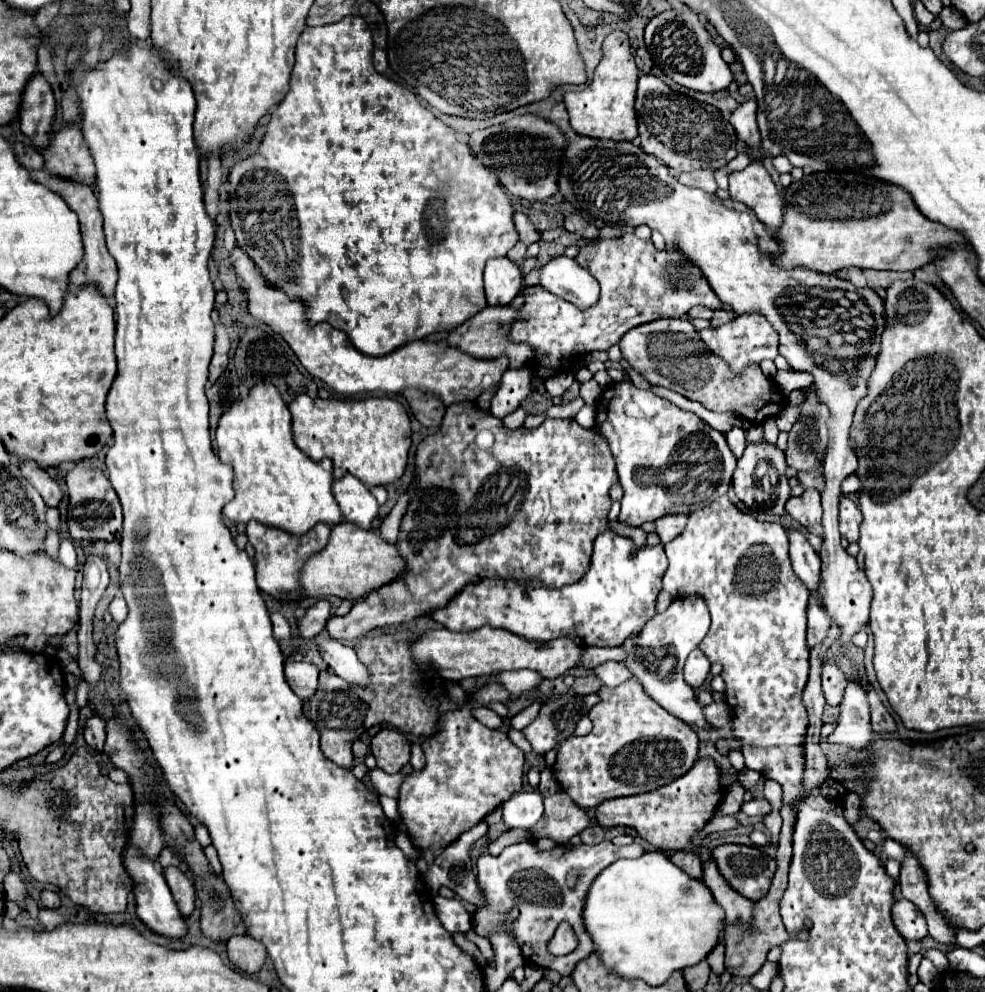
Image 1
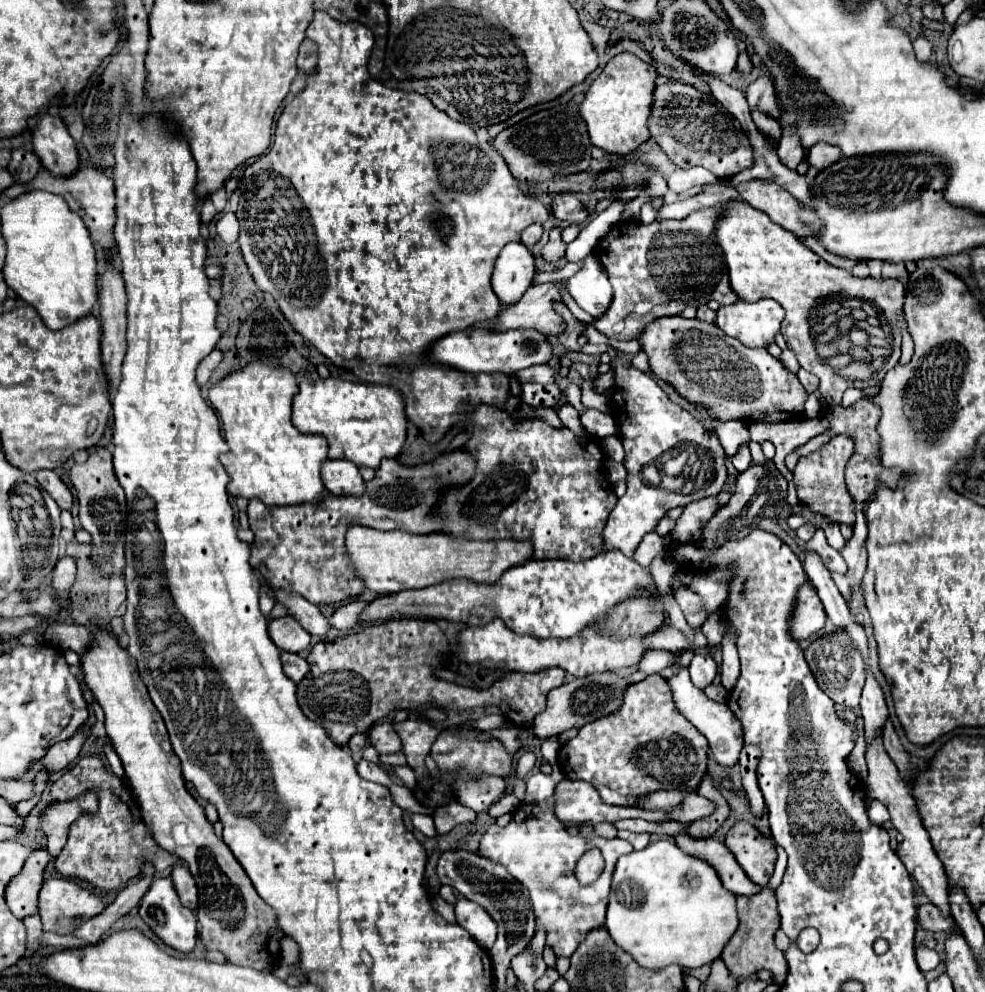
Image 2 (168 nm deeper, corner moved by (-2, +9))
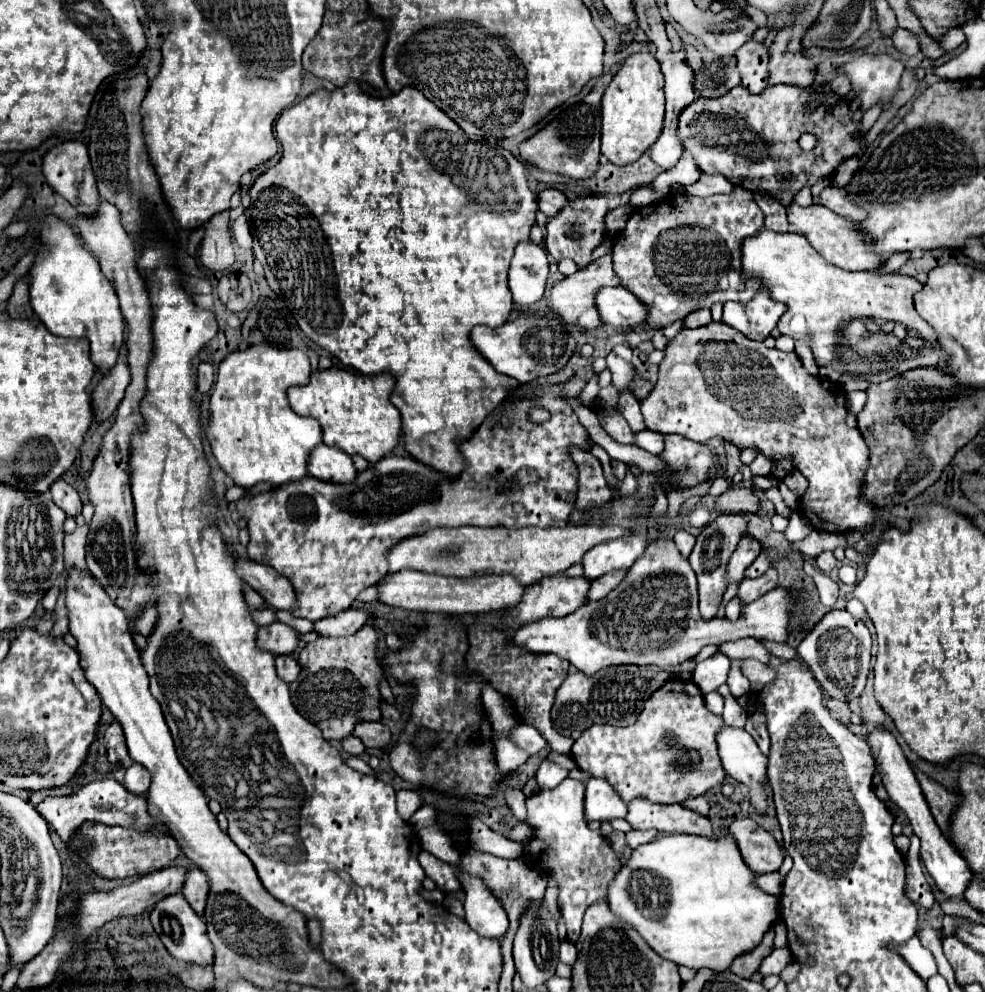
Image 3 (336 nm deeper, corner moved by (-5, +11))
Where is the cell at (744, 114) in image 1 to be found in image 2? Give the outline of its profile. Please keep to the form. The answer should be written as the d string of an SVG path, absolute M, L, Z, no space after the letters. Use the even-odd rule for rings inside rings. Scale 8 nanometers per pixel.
M763 75L763 77L759 77L757 81L753 81L753 83L747 87L745 97L747 97L747 103L749 103L751 109L757 107L757 109L761 109L767 117L777 119L777 111L781 111L781 109L779 109L777 101L775 101L775 89L773 89L773 81L771 81L769 75Z

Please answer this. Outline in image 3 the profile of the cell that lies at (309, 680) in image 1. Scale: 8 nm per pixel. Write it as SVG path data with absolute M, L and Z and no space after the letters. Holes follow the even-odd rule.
M290 655L276 657L276 673L278 673L278 677L280 677L282 681L292 683L292 681L298 677L298 673L300 673L300 665L298 665L298 661L296 661L294 657L290 657Z

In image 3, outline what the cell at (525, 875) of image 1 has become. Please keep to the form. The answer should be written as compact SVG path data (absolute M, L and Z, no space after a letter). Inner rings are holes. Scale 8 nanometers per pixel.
M566 779L558 787L550 791L538 791L526 799L528 821L534 827L534 837L526 845L526 851L538 861L536 865L552 875L558 881L560 895L558 905L562 907L562 915L568 927L568 939L576 941L580 937L580 925L584 911L594 901L606 899L608 885L612 877L618 873L622 863L630 857L632 849L626 847L624 855L618 857L606 837L600 831L592 831L584 817L584 783Z

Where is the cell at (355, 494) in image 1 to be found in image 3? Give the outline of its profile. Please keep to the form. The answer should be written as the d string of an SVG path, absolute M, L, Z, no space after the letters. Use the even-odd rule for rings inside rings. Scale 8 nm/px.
M318 443L312 449L312 455L308 457L308 473L322 481L352 483L358 471L352 465L352 459L348 453L344 453L336 447Z

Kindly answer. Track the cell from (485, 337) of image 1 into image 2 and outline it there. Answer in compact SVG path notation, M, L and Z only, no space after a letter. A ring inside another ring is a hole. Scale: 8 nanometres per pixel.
M553 283L531 285L517 303L501 307L501 311L495 317L493 331L535 329L545 337L559 335L565 329L565 325L563 319L551 307L553 299L561 299Z

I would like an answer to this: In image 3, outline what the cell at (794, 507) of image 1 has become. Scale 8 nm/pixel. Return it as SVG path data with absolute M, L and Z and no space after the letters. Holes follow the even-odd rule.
M826 551L826 553L820 553L820 555L816 557L816 565L818 565L824 573L830 573L830 571L838 569L840 563L834 559L834 555L832 555L830 551Z

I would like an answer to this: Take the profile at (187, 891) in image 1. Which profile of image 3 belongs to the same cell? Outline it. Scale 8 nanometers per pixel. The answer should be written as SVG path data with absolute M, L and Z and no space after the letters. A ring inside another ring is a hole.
M192 867L190 873L188 873L188 877L186 877L182 895L186 897L186 901L190 903L190 907L192 907L198 915L204 913L206 899L208 899L208 891L210 891L208 875L206 875L204 871L200 871L198 867Z

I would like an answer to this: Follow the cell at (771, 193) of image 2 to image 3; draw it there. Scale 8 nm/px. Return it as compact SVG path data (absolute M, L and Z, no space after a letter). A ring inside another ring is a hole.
M790 203L786 207L788 211L788 221L790 225L794 225L794 229L798 233L802 233L812 247L832 265L838 265L842 269L848 271L878 271L884 265L884 257L880 257L878 253L874 253L874 239L866 233L862 233L860 225L856 225L856 221L840 217L836 213L832 213L826 207L800 207L796 203Z

